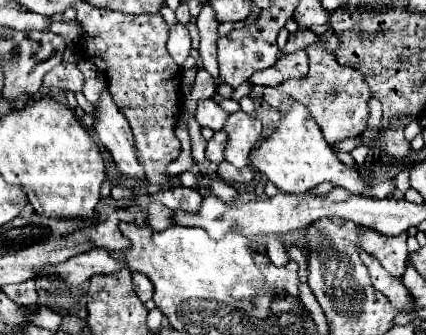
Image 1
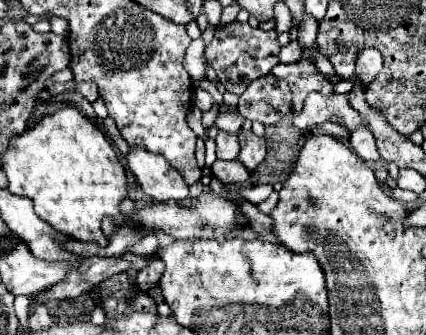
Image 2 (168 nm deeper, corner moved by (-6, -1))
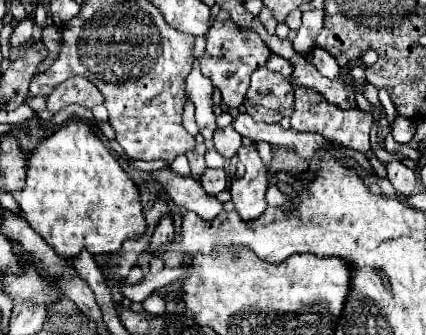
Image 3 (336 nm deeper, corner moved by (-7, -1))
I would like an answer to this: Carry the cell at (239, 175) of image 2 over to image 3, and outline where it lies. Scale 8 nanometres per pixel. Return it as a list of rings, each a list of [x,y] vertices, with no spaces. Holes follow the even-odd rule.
[[[206,168],[202,178],[200,178],[200,184],[204,186],[204,190],[212,196],[216,196],[218,192],[226,190],[226,172],[220,168],[220,170],[214,170],[214,168]]]

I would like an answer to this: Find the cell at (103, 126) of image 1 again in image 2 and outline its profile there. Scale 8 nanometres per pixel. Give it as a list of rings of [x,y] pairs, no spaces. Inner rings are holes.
[[[129,148],[125,154],[127,168],[131,170],[137,186],[153,200],[183,200],[189,198],[185,180],[163,160],[159,154],[151,154],[145,148]]]

